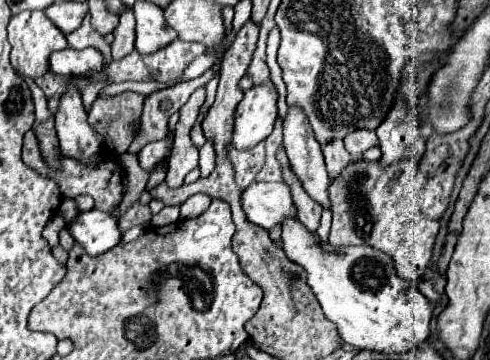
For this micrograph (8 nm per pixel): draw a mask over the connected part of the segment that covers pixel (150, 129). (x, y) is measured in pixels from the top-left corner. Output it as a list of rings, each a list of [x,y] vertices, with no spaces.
[[[210,68],[198,78],[183,82],[183,84],[177,84],[173,88],[159,90],[159,92],[147,96],[143,116],[141,116],[139,136],[135,136],[135,140],[133,140],[135,154],[145,144],[165,138],[167,136],[167,120],[169,120],[169,116],[173,112],[177,112],[185,104],[185,100],[197,88],[205,86],[213,76],[215,76],[215,72]]]

